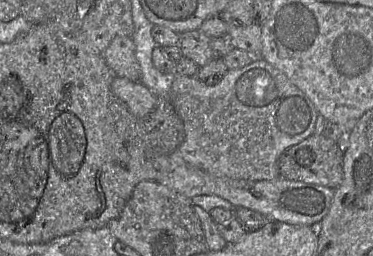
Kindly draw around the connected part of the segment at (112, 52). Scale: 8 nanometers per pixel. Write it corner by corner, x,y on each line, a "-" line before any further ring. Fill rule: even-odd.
116,36
103,52
103,57
114,77
139,82
141,68
136,57
134,41
129,36

